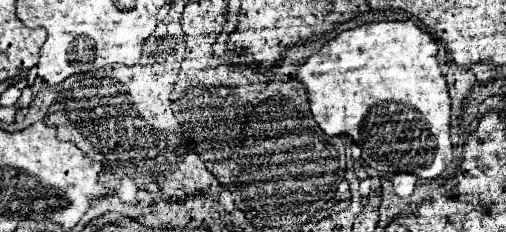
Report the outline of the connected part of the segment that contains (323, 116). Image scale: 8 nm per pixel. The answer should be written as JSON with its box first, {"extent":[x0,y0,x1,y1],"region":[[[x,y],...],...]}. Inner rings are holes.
{"extent":[298,21,452,179],"region":[[[378,21],[370,25],[360,25],[356,29],[340,33],[334,41],[326,43],[316,55],[312,55],[304,65],[300,65],[298,81],[306,85],[308,99],[310,99],[310,111],[314,115],[314,121],[320,125],[320,129],[326,135],[348,135],[356,145],[362,147],[362,159],[376,169],[378,173],[412,173],[424,179],[438,177],[450,163],[452,163],[452,143],[450,143],[450,95],[446,87],[446,77],[440,69],[440,63],[436,59],[438,45],[432,35],[424,33],[420,27],[416,27],[412,21]]]}

